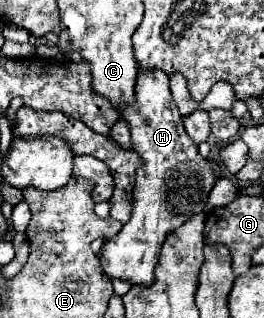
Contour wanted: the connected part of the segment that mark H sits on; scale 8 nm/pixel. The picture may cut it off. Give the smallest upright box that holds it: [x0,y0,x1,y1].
[99,69,217,285]

